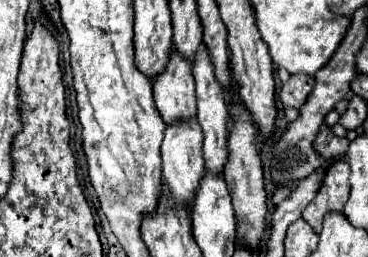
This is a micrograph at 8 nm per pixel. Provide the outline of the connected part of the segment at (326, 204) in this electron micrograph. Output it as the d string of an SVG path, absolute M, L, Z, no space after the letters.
M338 159L332 165L328 165L314 201L310 201L310 205L302 211L302 219L306 223L310 223L316 233L320 233L322 223L324 223L324 215L328 211L342 211L344 209L348 193L350 193L348 175L350 175L348 161Z

